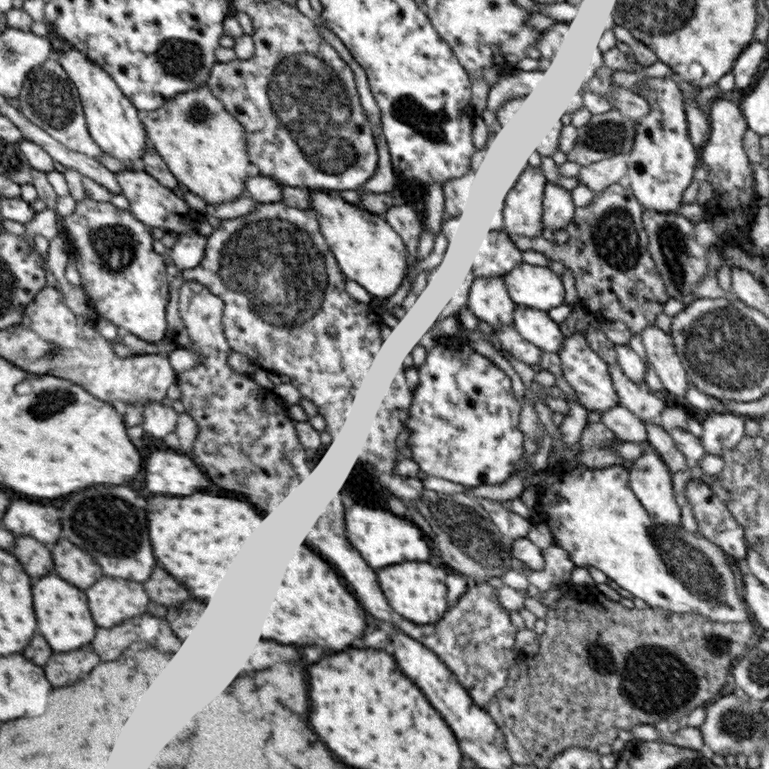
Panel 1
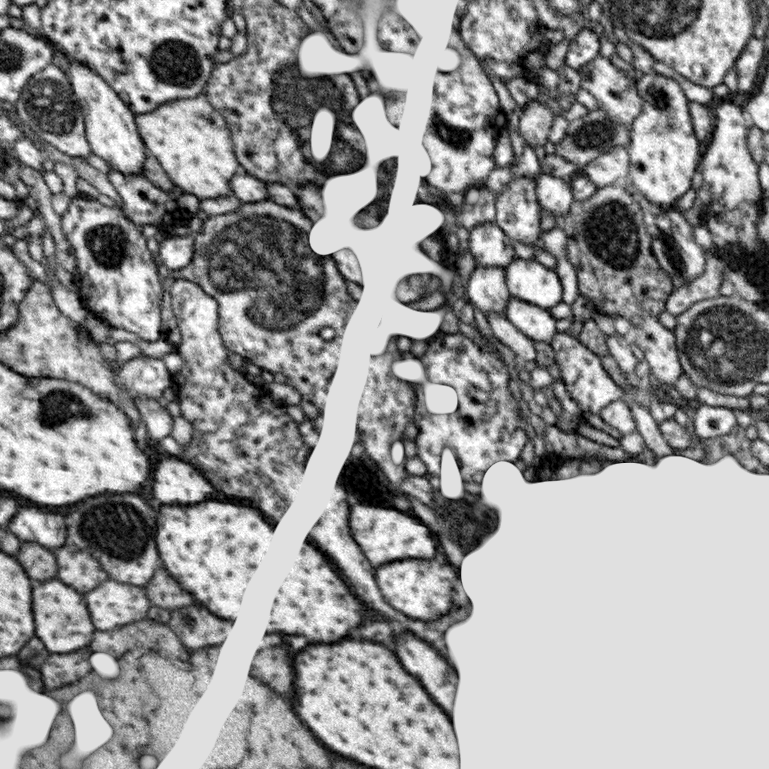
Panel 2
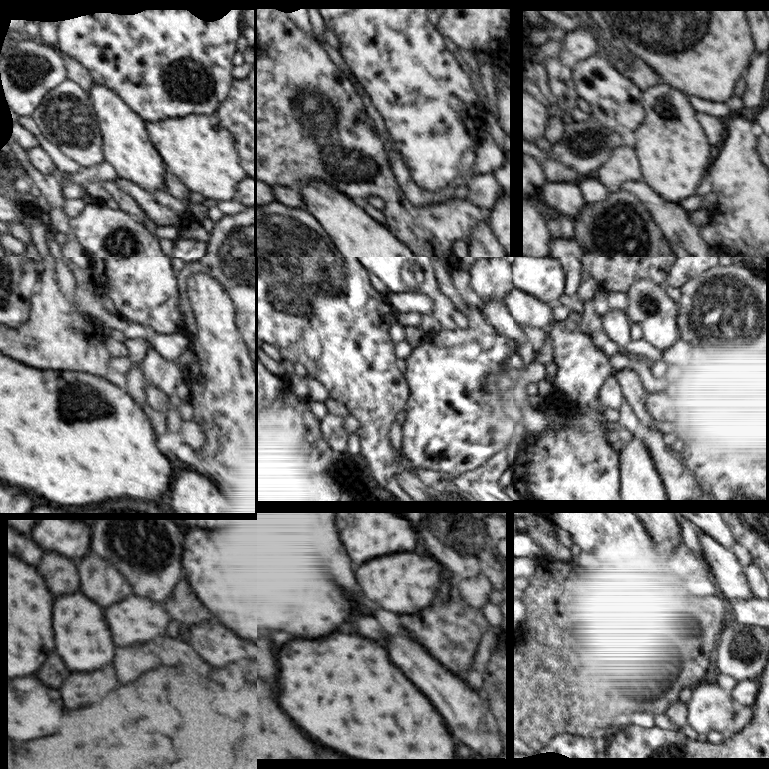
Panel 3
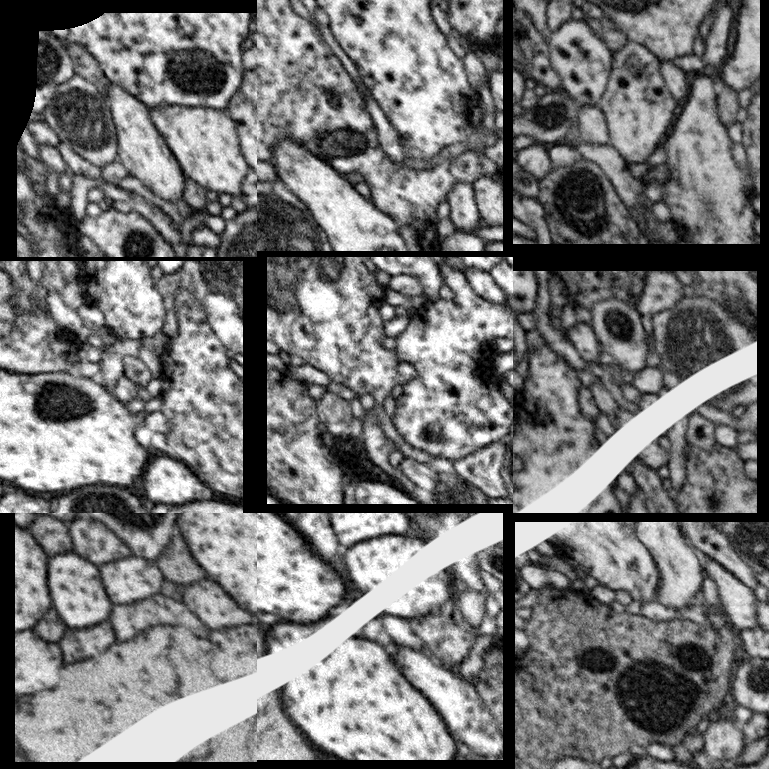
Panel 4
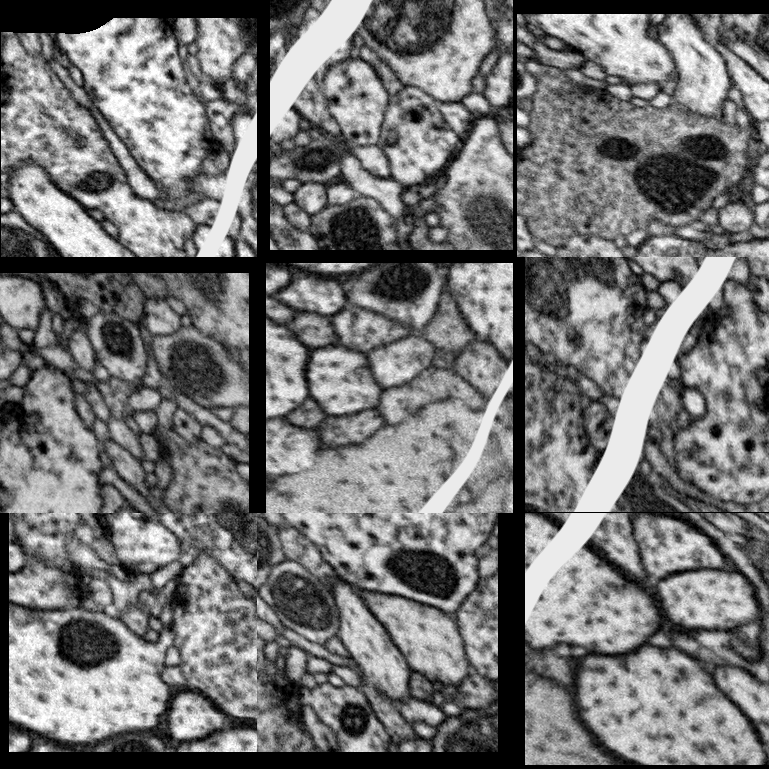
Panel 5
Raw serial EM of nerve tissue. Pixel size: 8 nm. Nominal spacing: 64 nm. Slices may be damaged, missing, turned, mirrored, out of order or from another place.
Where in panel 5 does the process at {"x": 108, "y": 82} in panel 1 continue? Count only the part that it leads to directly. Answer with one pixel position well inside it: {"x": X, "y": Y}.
{"x": 384, "y": 666}

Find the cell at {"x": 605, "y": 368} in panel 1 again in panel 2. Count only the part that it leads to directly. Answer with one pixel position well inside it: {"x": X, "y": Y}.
{"x": 588, "y": 385}

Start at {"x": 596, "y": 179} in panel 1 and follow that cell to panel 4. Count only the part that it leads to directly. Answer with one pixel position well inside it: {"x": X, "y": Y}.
{"x": 593, "y": 129}

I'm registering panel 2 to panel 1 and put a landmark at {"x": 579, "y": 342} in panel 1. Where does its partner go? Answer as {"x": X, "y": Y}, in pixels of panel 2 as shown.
{"x": 576, "y": 339}

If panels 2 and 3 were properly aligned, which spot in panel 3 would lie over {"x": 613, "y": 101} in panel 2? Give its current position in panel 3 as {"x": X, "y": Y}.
{"x": 615, "y": 107}

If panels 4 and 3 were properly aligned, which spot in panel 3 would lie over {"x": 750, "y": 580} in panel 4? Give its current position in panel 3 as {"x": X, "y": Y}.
{"x": 736, "y": 546}

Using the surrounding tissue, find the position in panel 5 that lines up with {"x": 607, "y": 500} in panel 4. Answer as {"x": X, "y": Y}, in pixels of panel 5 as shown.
{"x": 89, "y": 488}

